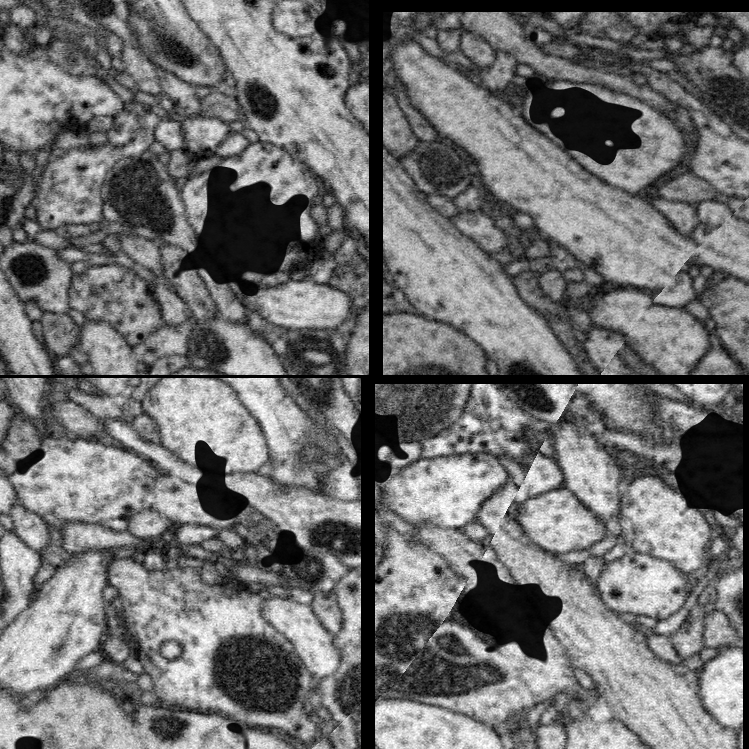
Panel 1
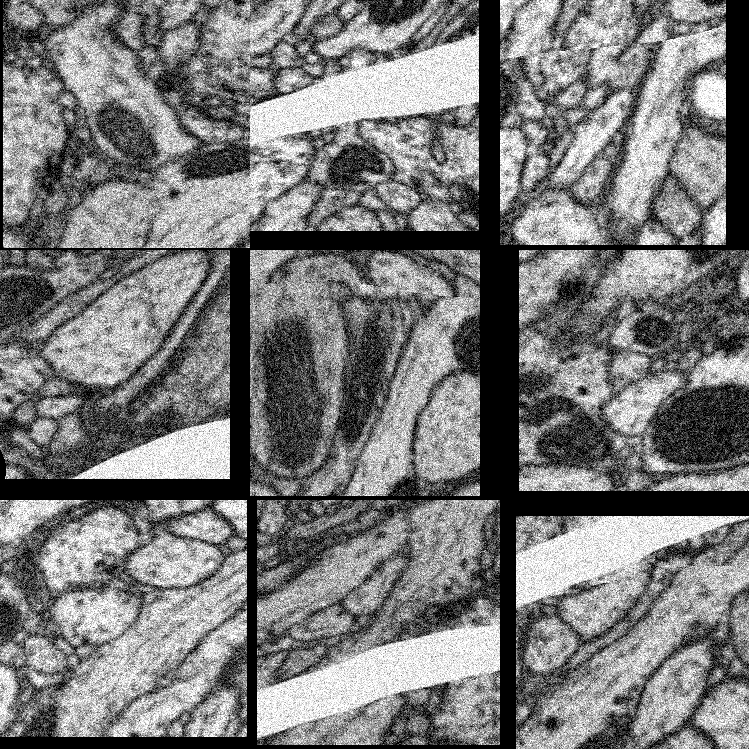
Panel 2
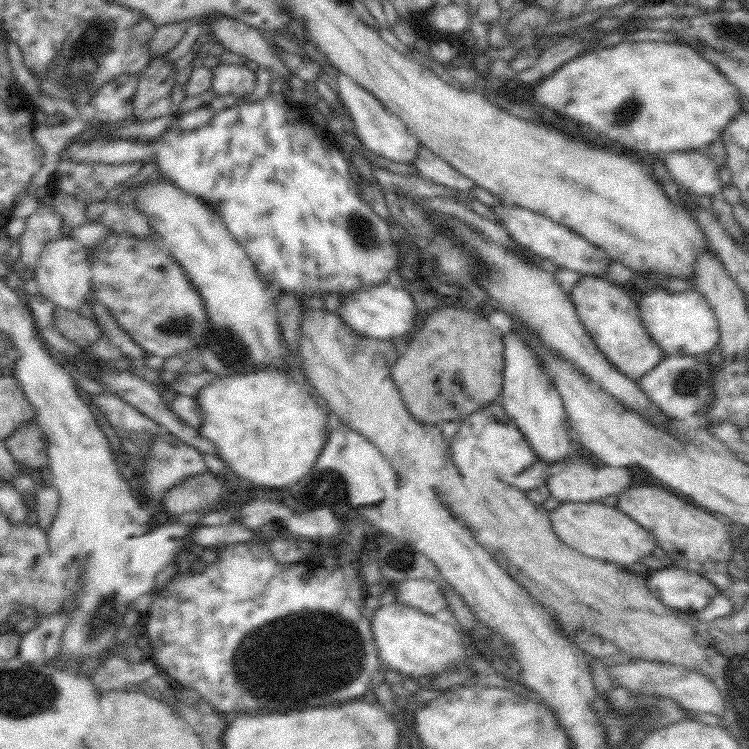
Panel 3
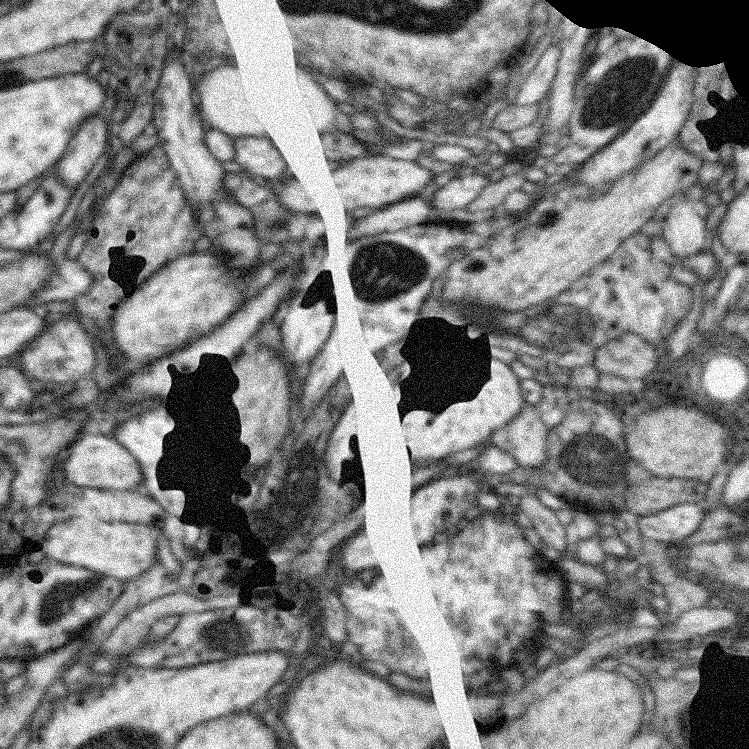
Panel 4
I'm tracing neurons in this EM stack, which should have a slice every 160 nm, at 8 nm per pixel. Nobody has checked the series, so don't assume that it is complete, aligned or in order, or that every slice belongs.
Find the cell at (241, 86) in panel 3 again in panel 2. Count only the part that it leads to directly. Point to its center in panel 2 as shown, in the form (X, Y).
(254, 83)

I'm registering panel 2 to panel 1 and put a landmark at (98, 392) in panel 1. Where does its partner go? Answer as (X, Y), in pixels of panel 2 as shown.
(594, 131)

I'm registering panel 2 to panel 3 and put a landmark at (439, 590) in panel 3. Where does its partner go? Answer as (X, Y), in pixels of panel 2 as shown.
(585, 368)

